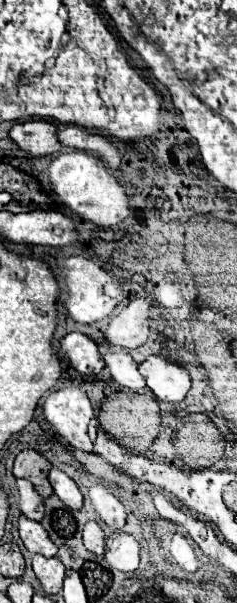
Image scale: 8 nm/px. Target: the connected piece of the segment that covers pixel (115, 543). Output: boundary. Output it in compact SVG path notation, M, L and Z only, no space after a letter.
M121 531L113 533L107 539L105 561L109 563L109 567L119 569L123 573L135 571L139 567L139 541L133 535Z

